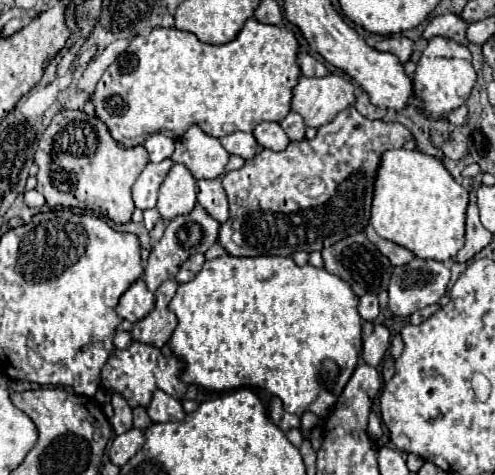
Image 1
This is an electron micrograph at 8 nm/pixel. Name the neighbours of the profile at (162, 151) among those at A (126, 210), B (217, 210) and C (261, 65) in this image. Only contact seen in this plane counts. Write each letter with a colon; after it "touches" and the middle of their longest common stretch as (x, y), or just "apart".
A: touches (147, 152)
B: apart
C: touches (156, 133)

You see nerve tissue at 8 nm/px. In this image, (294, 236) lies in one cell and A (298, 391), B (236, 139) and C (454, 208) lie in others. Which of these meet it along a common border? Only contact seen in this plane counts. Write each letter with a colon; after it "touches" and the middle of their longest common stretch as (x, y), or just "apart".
A: touches (258, 255)
B: touches (254, 155)
C: touches (375, 176)

